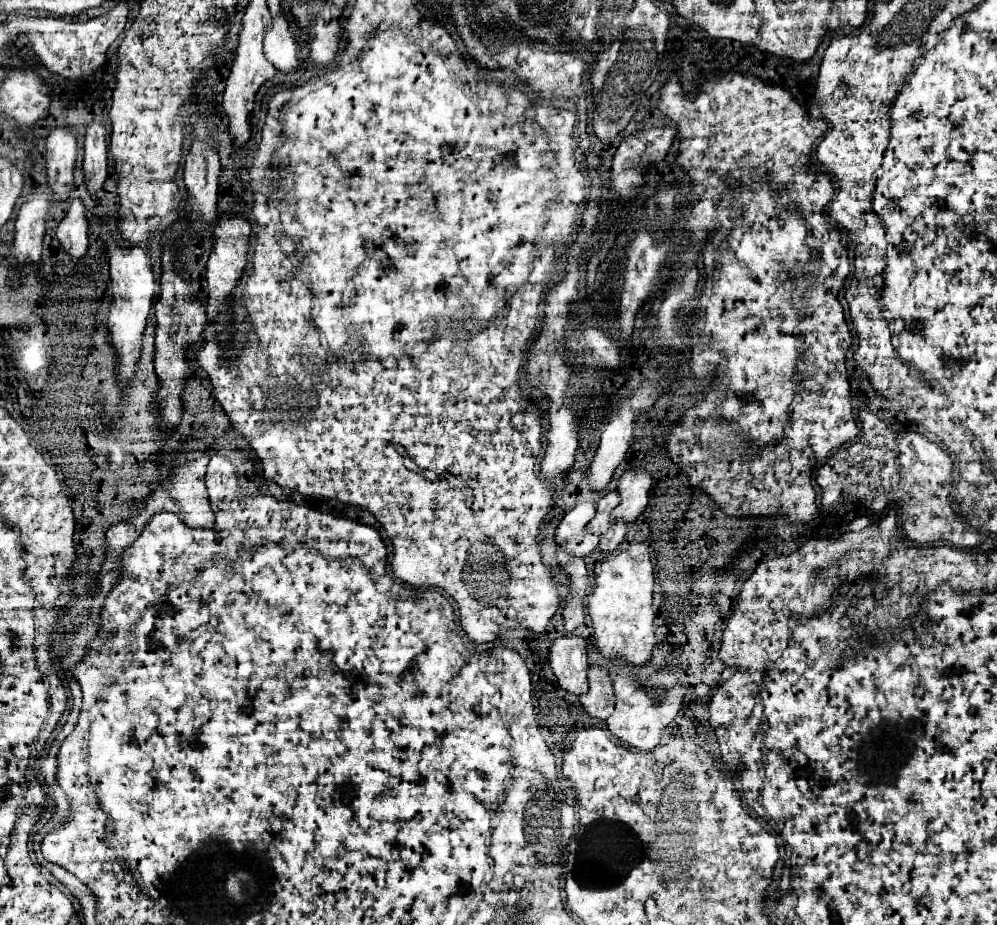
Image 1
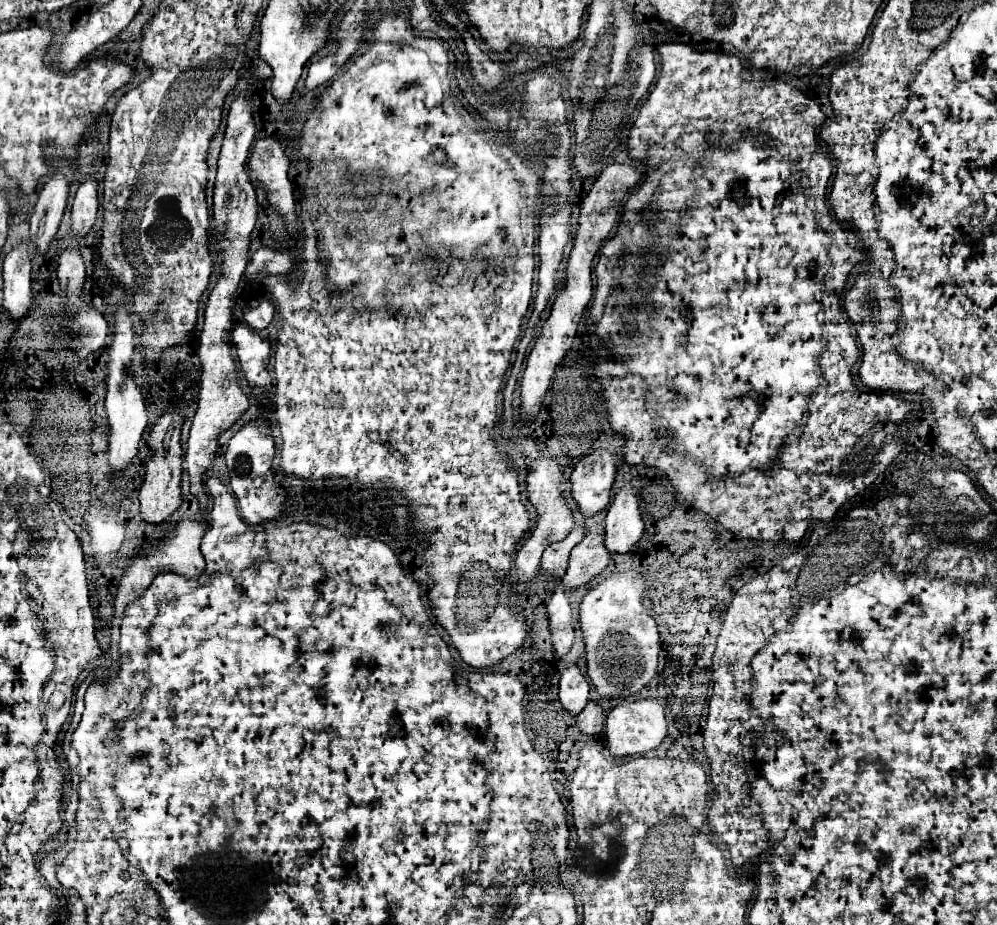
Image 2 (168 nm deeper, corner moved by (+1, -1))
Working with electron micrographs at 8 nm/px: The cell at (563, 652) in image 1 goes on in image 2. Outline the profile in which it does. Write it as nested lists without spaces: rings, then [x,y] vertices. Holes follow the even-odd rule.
[[[576,664],[568,666],[562,672],[558,698],[560,698],[566,712],[576,716],[584,708],[584,704],[588,704],[588,690],[590,690],[590,686]]]

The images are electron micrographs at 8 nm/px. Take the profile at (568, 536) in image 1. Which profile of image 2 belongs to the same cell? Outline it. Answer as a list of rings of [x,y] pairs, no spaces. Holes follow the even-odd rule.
[[[576,528],[568,534],[568,538],[564,538],[558,544],[548,546],[548,550],[544,550],[542,554],[542,564],[540,564],[540,574],[548,576],[548,578],[562,578],[566,568],[568,568],[568,558],[570,558],[570,550],[584,538],[584,530]]]

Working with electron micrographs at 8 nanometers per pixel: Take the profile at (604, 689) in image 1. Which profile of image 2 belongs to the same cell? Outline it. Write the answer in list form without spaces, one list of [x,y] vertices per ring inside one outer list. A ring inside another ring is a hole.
[[[588,702],[586,708],[578,714],[578,730],[582,734],[588,734],[588,736],[600,736],[602,730],[604,730],[604,722],[606,722],[606,712],[602,710],[602,706],[598,702]]]

